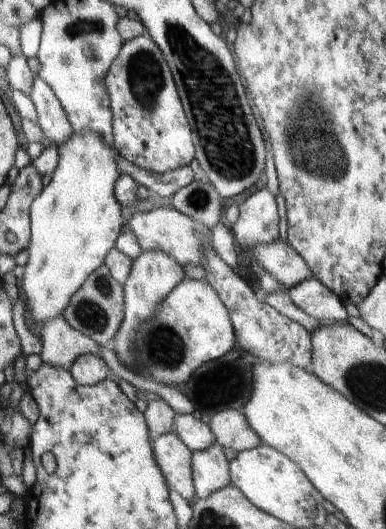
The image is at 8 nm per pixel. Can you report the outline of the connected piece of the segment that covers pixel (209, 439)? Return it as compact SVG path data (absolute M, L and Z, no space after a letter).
M175 413L173 418L174 430L177 436L192 452L203 452L213 446L215 437L211 429L191 414Z

